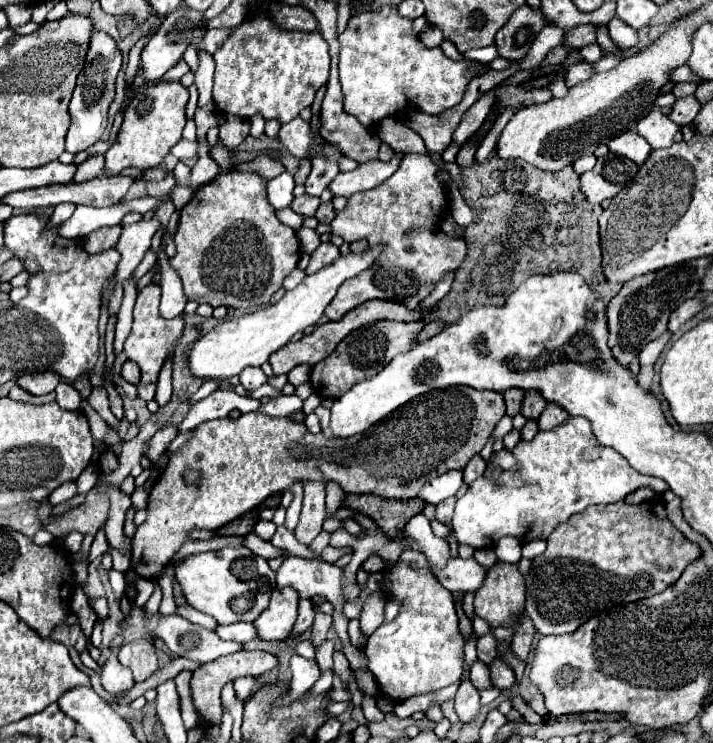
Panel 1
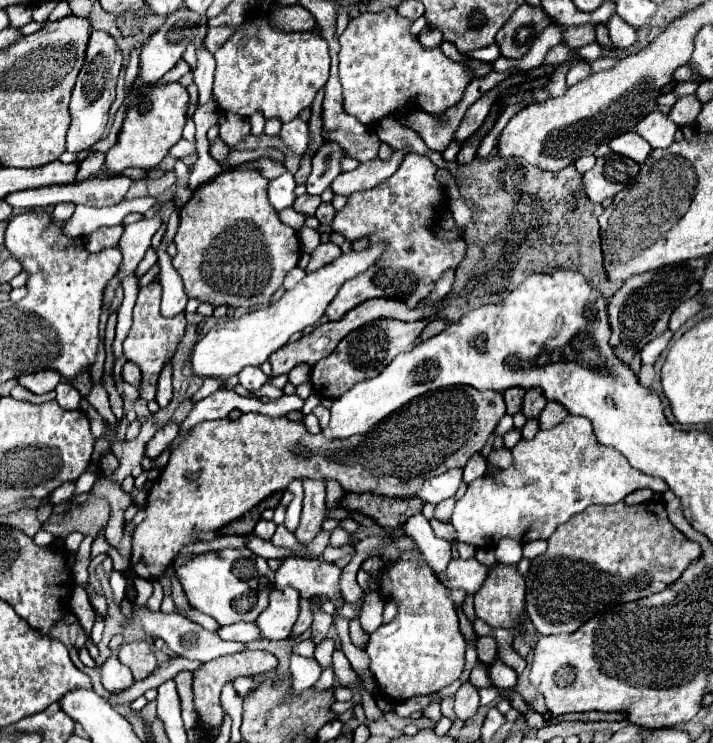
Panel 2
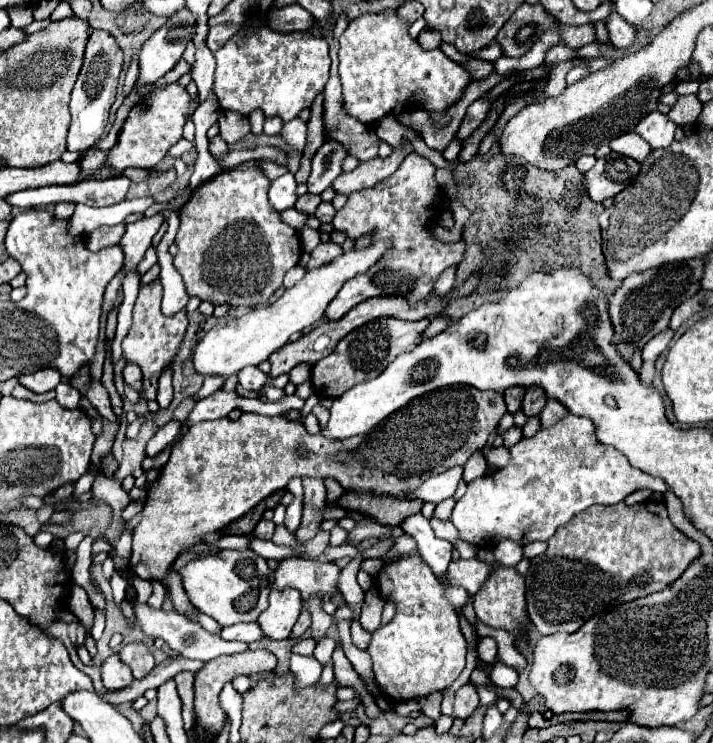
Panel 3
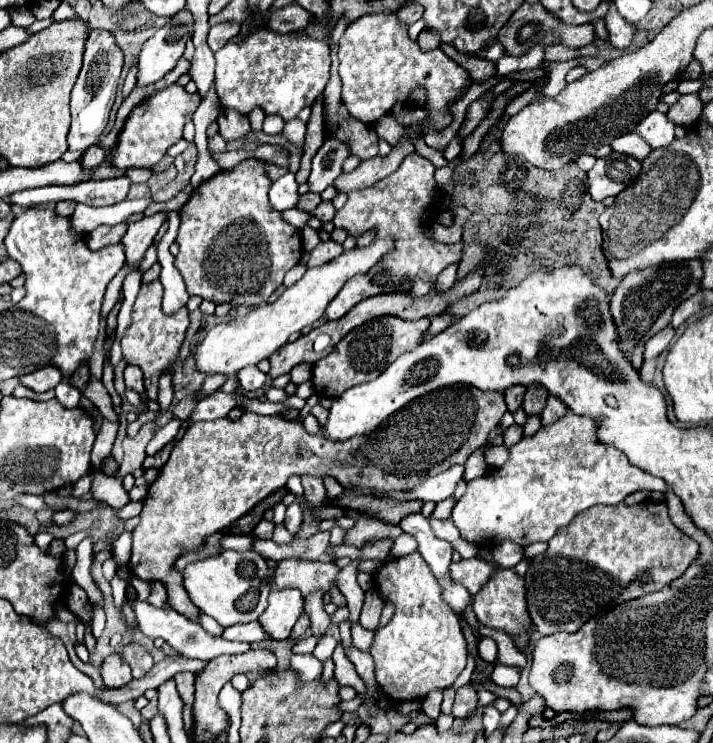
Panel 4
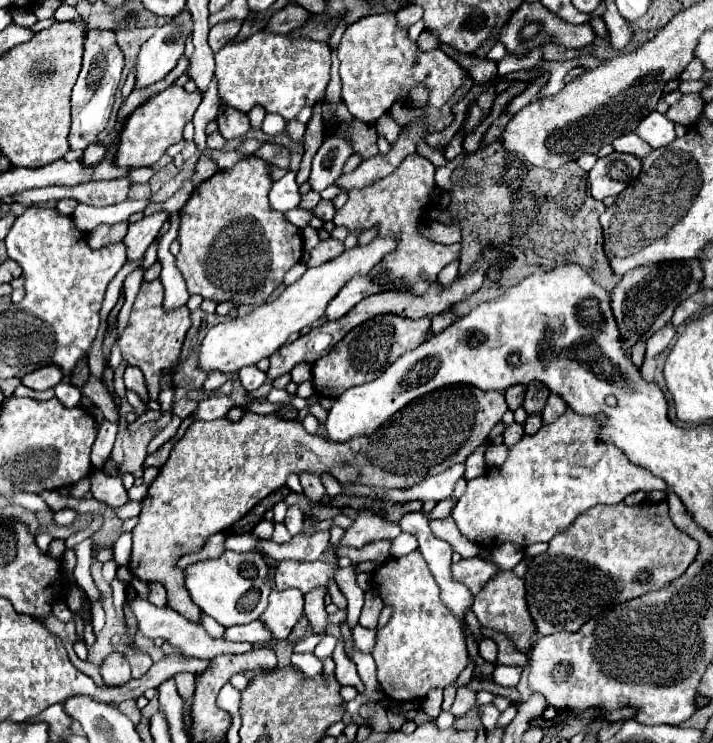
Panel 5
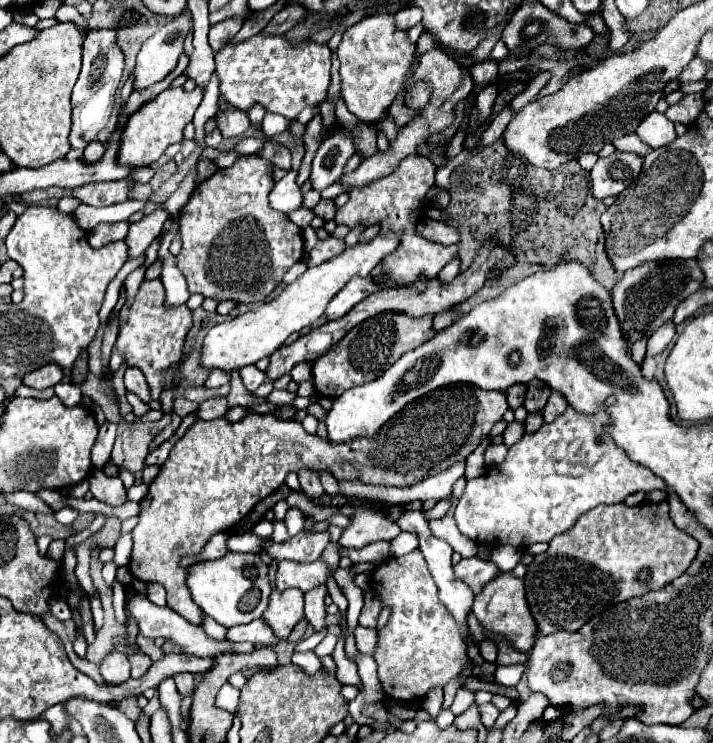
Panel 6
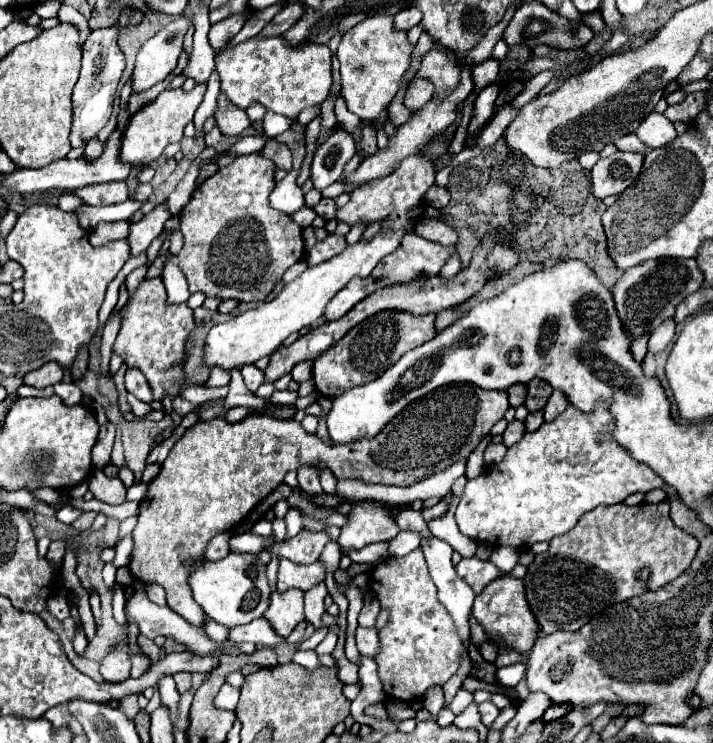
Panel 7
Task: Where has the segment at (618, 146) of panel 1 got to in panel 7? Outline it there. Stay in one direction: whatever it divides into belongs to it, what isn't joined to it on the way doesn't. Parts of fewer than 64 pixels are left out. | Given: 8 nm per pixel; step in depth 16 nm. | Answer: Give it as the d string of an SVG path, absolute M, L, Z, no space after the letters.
M626 134L626 136L622 136L622 138L618 138L616 142L614 142L616 146L618 146L618 150L630 150L630 152L648 152L648 146L644 146L640 140L638 140L638 136L636 134Z

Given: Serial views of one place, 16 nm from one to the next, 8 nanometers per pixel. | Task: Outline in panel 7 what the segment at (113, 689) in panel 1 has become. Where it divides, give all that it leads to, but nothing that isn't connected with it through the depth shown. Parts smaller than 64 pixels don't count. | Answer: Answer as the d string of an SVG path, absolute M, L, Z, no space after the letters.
M114 648L114 650L102 660L100 674L102 674L104 680L108 680L108 682L126 680L126 678L130 676L130 654L128 654L128 650Z

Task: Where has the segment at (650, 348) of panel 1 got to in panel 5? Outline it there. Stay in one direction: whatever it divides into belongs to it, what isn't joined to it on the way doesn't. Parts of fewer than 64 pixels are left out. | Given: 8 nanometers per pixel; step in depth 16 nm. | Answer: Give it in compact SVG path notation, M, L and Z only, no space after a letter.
M668 322L666 326L662 326L652 338L648 338L648 342L646 342L646 356L660 354L670 344L670 340L674 338L674 334L676 334L676 330L674 330L672 322Z

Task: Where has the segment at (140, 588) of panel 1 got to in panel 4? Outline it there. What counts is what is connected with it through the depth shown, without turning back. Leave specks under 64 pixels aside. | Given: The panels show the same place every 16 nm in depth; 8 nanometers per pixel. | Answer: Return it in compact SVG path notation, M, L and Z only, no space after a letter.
M134 576L131 580L131 585L136 590L138 599L147 601L149 594L151 592L151 587L149 585L149 582L140 580L140 578Z

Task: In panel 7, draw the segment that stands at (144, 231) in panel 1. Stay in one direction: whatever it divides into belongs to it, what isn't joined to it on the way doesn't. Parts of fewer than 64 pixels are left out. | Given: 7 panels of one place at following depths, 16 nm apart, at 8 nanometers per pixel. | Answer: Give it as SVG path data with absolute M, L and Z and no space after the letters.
M162 202L160 206L156 206L150 214L146 214L140 222L130 224L130 234L128 234L128 242L130 242L130 252L132 254L140 254L142 250L146 250L150 246L150 242L164 232L164 224L170 218L170 210L168 204Z

